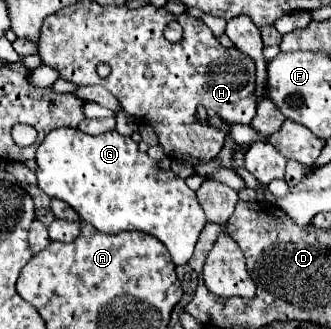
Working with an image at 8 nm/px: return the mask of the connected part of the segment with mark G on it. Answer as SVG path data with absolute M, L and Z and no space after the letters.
M59 128L45 136L45 140L37 148L35 160L37 160L35 174L39 188L47 196L67 202L85 222L89 222L97 230L109 234L125 230L147 232L165 244L177 266L187 264L189 258L193 256L195 242L207 222L195 192L185 184L183 178L179 178L171 170L159 172L157 162L151 160L147 154L141 154L131 138L121 136L115 130L91 136L77 128Z

